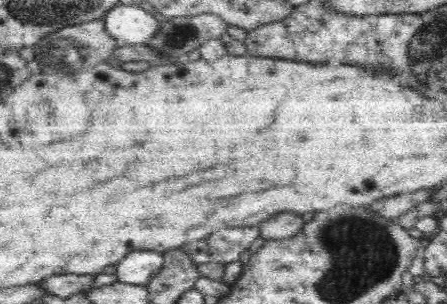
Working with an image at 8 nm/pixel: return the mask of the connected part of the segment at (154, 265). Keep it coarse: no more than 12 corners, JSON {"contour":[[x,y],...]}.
{"contour":[[135,250],[116,264],[118,281],[147,285],[162,252]]}

